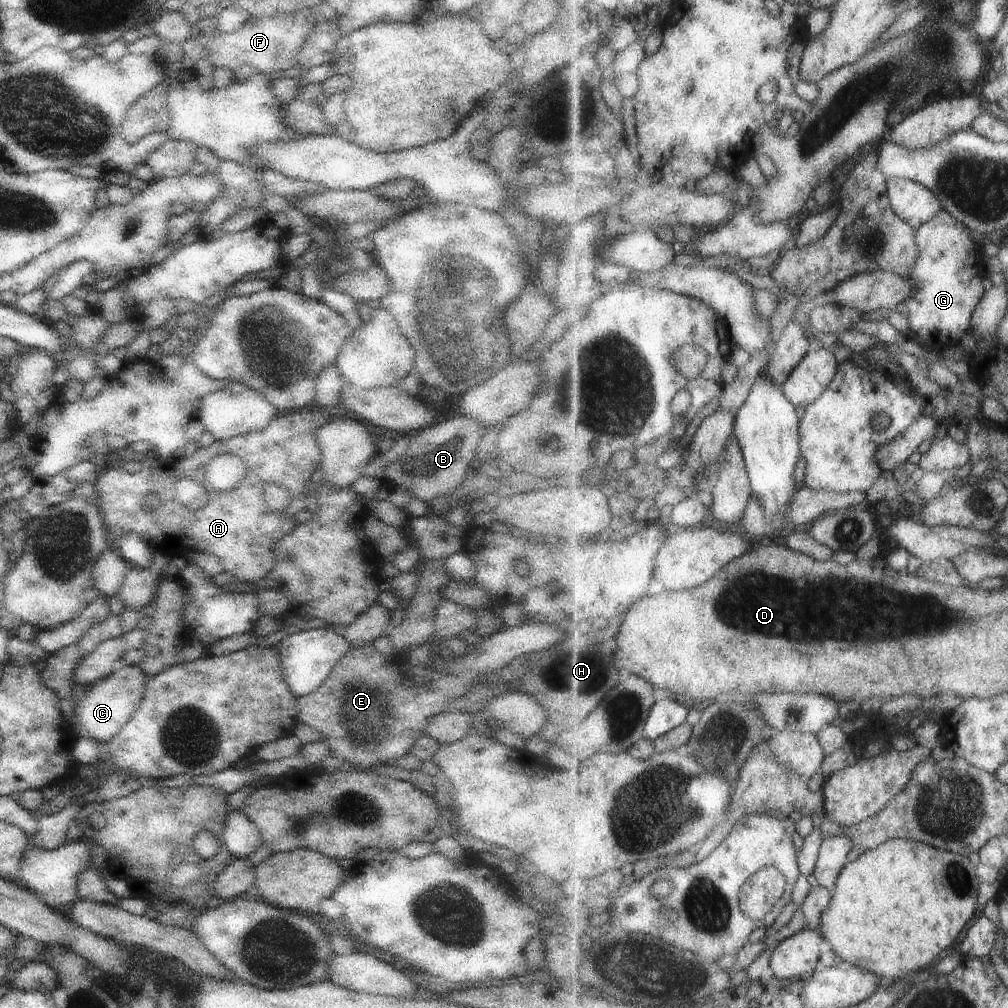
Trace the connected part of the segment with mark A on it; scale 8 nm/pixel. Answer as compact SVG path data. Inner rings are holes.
M315 402L302 410L284 412L277 414L275 418L261 431L250 432L246 435L237 435L225 440L215 439L209 446L197 446L193 454L185 458L183 456L176 458L161 458L156 452L147 453L140 460L141 468L138 472L127 473L122 469L119 463L108 464L107 470L99 472L93 482L98 492L98 510L103 520L103 526L107 530L107 540L109 545L117 550L118 540L123 535L129 535L134 532L143 537L148 544L151 552L159 551L164 555L183 556L185 552L202 551L217 556L221 562L222 570L232 574L239 581L255 582L266 577L274 565L273 547L274 544L286 534L289 534L296 525L293 515L306 506L303 486L311 478L315 478L319 473L321 460L321 451L316 443L315 433L317 428L321 427L330 419L333 411L324 407L319 407ZM223 453L237 455L246 466L245 474L231 490L223 492L213 492L209 490L209 499L207 506L200 509L190 509L183 506L177 498L174 484L177 479L184 476L193 477L197 482L207 486L207 480L204 472L206 466L212 458ZM268 482L275 482L279 486L285 486L289 490L291 500L285 510L271 512L265 502L263 502L263 486ZM147 493L157 493L162 500L162 505L157 510L150 511L142 505L142 498Z

